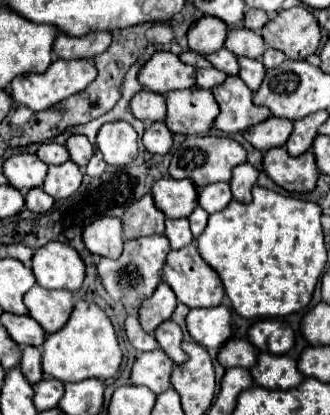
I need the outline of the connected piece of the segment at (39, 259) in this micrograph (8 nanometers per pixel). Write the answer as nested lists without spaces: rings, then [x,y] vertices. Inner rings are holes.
[[[49,242],[33,254],[33,274],[43,288],[77,292],[85,278],[85,264],[69,244]]]

